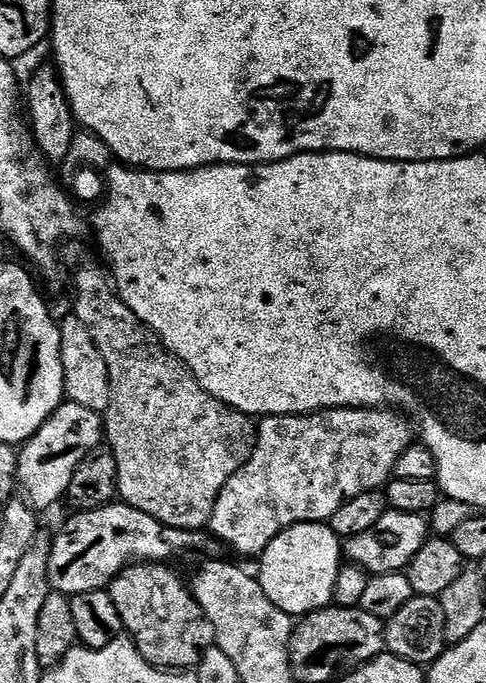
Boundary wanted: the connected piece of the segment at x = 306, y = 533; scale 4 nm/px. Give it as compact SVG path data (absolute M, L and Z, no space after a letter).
M296 523L267 544L266 550L258 558L258 563L258 579L270 602L274 602L274 606L278 606L278 610L282 610L287 616L303 618L332 604L334 585L342 563L342 540L334 534L329 523Z

